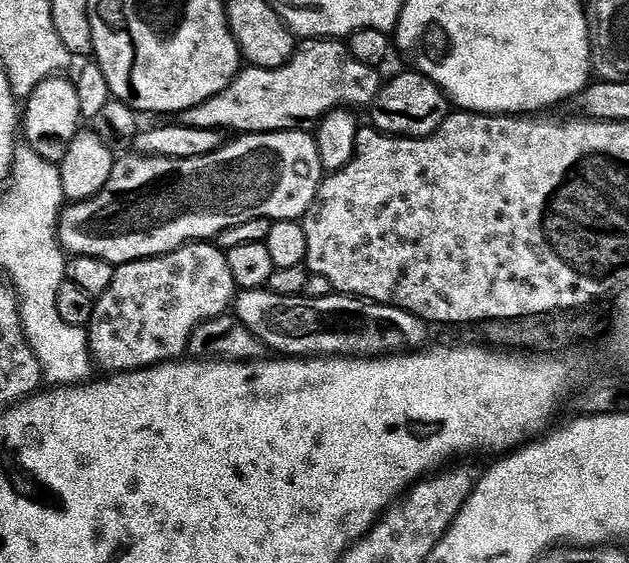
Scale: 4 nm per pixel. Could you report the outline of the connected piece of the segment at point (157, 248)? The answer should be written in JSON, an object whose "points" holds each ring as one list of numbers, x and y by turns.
{"points":[[303,129,283,130,277,134,246,134,236,136,225,141,223,146,218,147,214,152,206,156,197,158,150,158,146,154,129,153,129,158,116,158,114,168,110,172,110,180,93,198,86,199,85,202,73,202,65,205,60,212,58,223,58,237,60,245,69,255,94,256,113,264,123,264,126,262,137,262,143,258,156,258,160,254,168,254,180,246,186,246,201,240,215,239,216,235,223,230,234,228,238,224,246,224,246,220,258,220,259,218,271,218,273,222,290,222,303,219,304,214,310,208,310,204,316,199,316,193,320,190,320,183,325,177,324,165,320,163,318,148,315,137,311,133,304,134]]}

